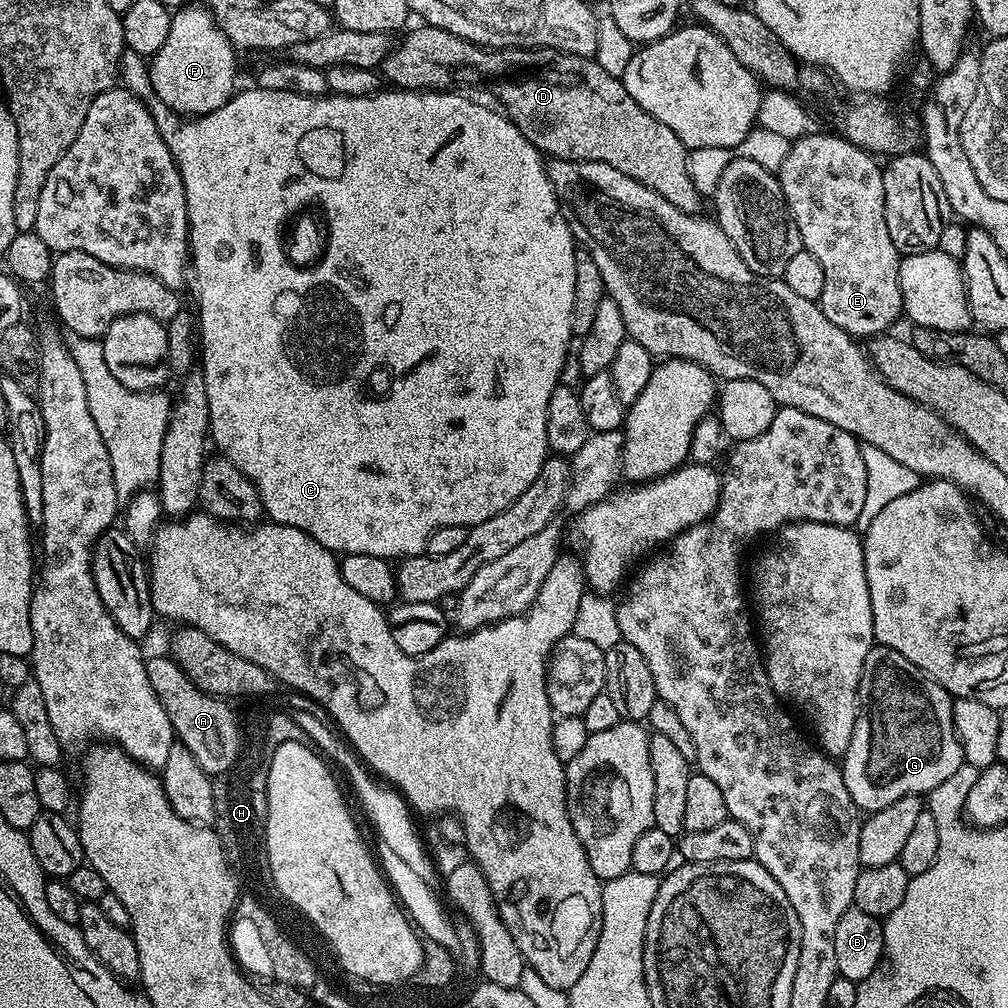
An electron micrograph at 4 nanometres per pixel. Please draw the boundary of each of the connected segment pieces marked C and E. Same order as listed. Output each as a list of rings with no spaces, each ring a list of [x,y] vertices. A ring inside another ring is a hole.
[[[249,86],[248,89],[237,91],[232,99],[226,101],[221,108],[205,116],[185,118],[178,112],[163,106],[155,109],[158,134],[166,142],[170,154],[176,160],[180,177],[184,183],[184,193],[188,203],[188,242],[190,245],[190,268],[196,271],[196,292],[200,295],[200,316],[198,312],[198,360],[202,365],[204,381],[206,382],[206,402],[210,410],[208,426],[210,440],[217,444],[219,455],[224,456],[258,490],[260,503],[267,519],[274,524],[294,526],[323,548],[329,548],[333,554],[370,554],[389,562],[399,561],[405,556],[419,556],[424,552],[426,542],[434,530],[442,526],[462,526],[471,528],[478,522],[486,522],[486,518],[494,518],[502,510],[506,510],[520,497],[538,478],[544,461],[550,455],[548,439],[546,438],[546,406],[550,402],[550,394],[561,383],[564,363],[570,360],[568,347],[574,344],[570,314],[574,310],[574,254],[578,247],[572,238],[566,218],[560,216],[560,207],[554,194],[554,186],[548,177],[545,157],[530,143],[514,126],[503,112],[479,99],[458,92],[409,92],[407,90],[377,90],[371,96],[338,96],[325,94],[322,96],[303,96],[297,92],[286,90],[266,90]],[[319,198],[328,208],[328,216],[332,219],[332,248],[328,248],[328,260],[316,268],[316,272],[292,272],[288,264],[284,264],[284,256],[280,256],[280,248],[276,248],[276,224],[292,208],[307,200]]]
[[[817,130],[791,141],[778,179],[790,214],[798,226],[803,251],[818,258],[818,263],[822,265],[822,275],[826,277],[818,301],[822,314],[826,314],[834,326],[846,330],[854,338],[875,338],[887,333],[891,329],[888,327],[896,319],[901,319],[904,311],[900,289],[902,257],[894,242],[890,242],[890,230],[886,230],[884,173],[881,165],[876,165],[877,157],[865,148],[854,146],[843,135],[835,135]]]

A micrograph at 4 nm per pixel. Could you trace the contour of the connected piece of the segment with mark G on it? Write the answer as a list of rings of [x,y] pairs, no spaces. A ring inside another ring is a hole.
[[[876,644],[870,654],[866,654],[860,675],[854,734],[842,757],[846,790],[850,790],[850,798],[861,813],[886,810],[886,806],[890,806],[890,802],[898,802],[898,798],[930,793],[966,763],[960,740],[956,737],[953,703],[954,697],[941,684],[918,670],[910,658],[902,658],[898,650],[890,650],[890,646],[885,644]]]

